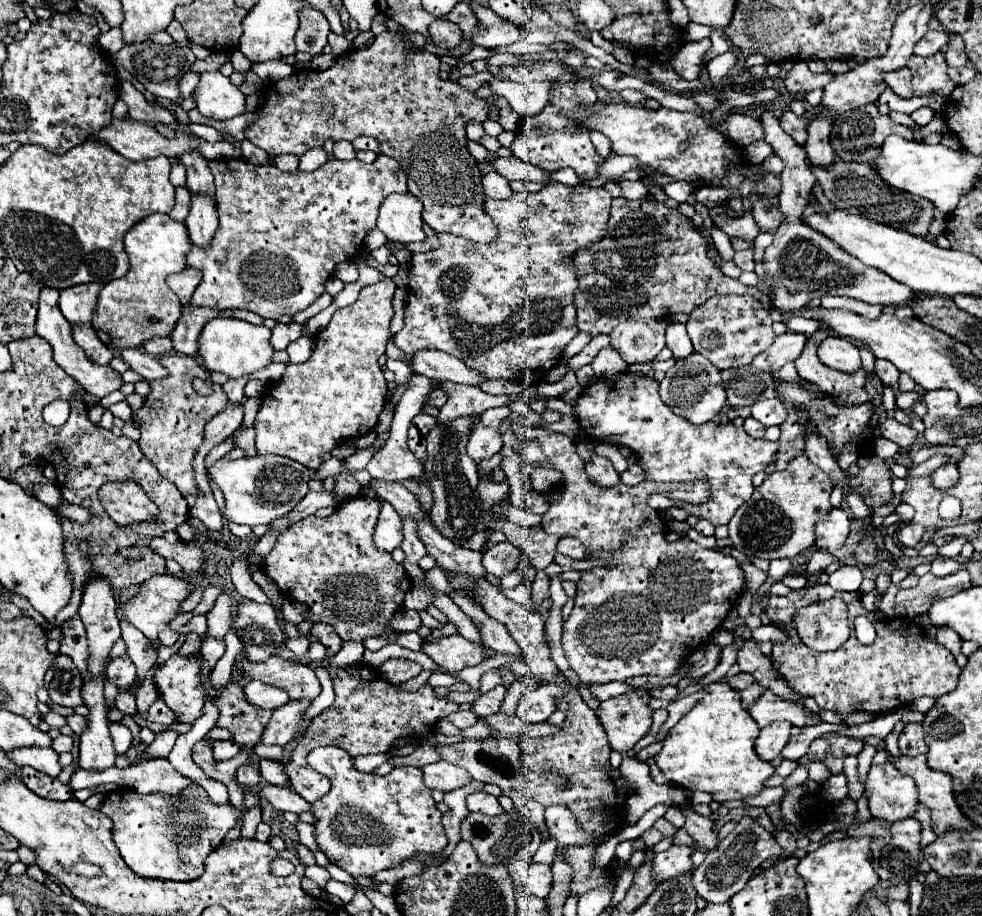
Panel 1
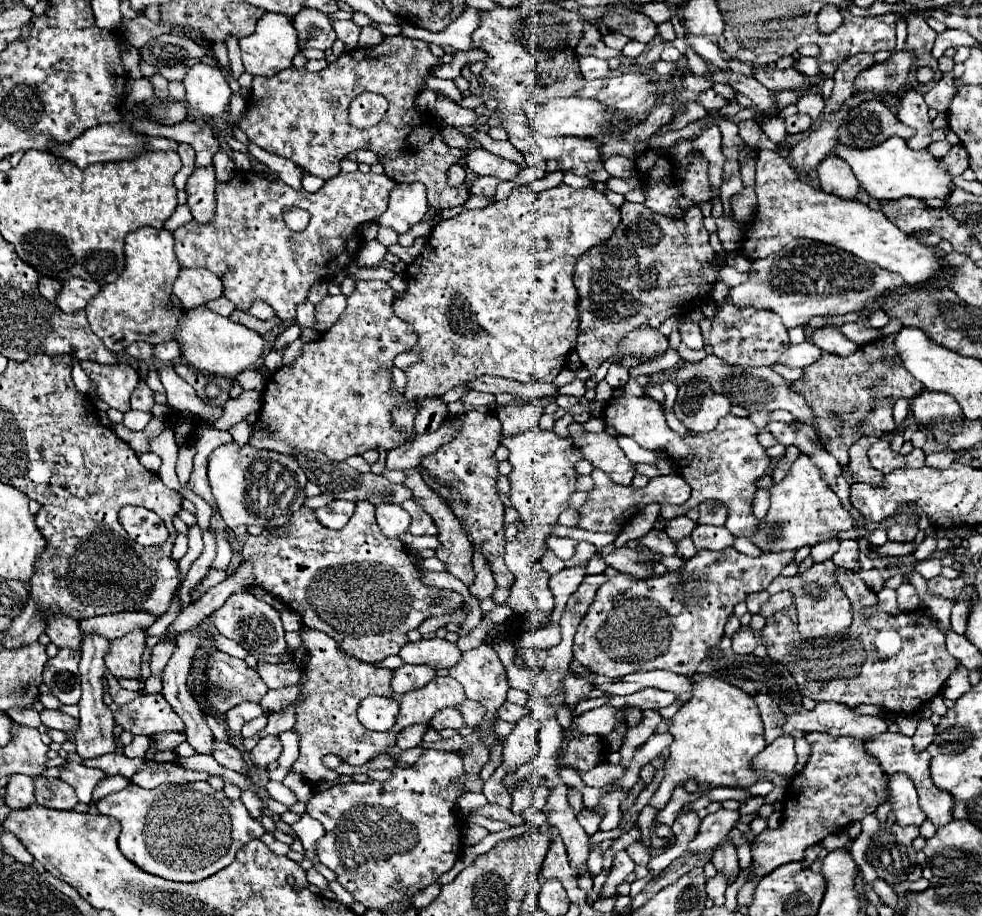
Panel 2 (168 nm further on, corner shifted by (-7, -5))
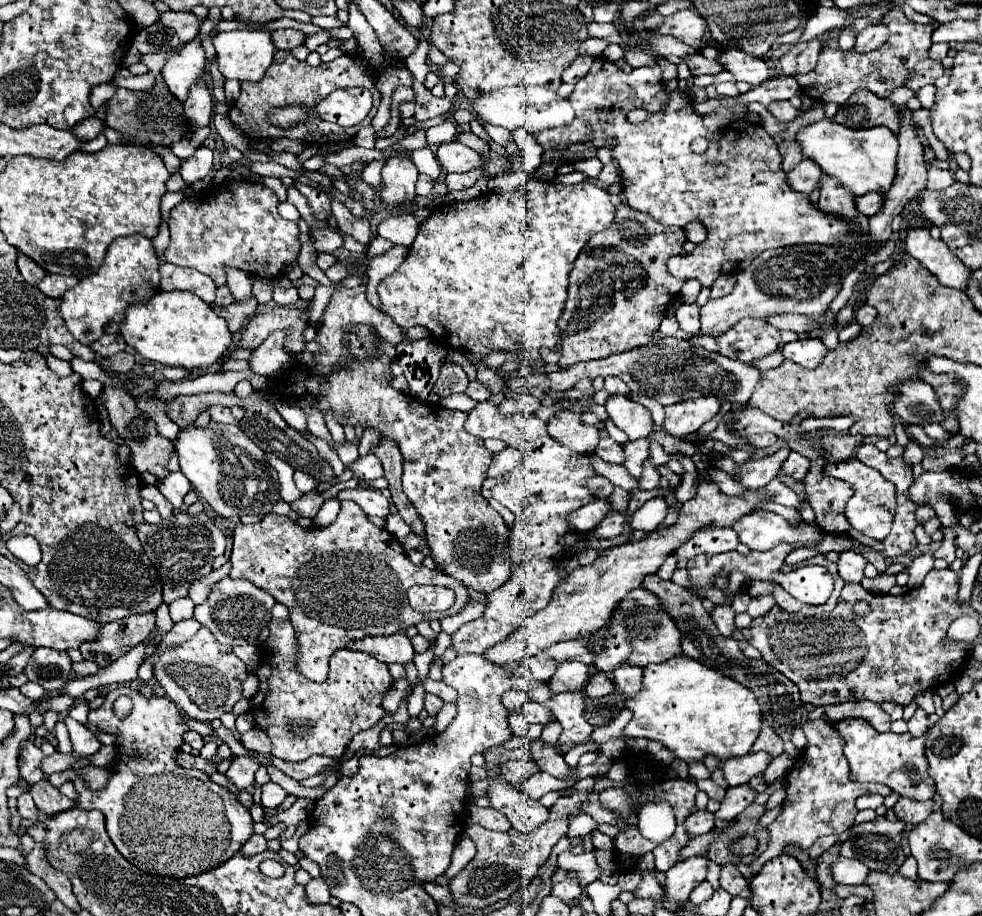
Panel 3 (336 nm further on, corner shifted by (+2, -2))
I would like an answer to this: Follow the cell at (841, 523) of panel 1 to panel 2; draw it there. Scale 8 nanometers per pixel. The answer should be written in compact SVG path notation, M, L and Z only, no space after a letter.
M841 541L839 551L833 555L833 563L843 569L859 571L859 543L857 541Z

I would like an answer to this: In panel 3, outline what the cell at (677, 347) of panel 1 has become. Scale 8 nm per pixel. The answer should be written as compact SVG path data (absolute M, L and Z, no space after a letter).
M682 304L676 310L676 320L680 324L680 330L698 336L700 334L700 310L696 304Z

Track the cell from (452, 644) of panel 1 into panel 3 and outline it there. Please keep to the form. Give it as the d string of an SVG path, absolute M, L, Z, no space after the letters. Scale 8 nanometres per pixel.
M398 632L394 636L376 636L376 638L364 638L358 640L356 644L352 644L350 650L360 650L366 652L370 656L374 656L376 660L382 660L384 664L408 664L414 662L414 648L408 640L406 634Z

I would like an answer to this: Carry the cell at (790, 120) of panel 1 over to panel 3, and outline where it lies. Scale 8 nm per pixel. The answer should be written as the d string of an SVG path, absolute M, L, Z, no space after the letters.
M780 102L780 104L772 104L772 108L768 108L772 112L772 116L780 122L792 122L800 110L796 110L790 102Z

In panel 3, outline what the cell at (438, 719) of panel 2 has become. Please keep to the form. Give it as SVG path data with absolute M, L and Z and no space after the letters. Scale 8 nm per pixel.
M426 694L426 698L424 698L424 708L426 708L426 714L428 716L436 716L438 712L440 712L440 708L444 706L444 702L438 698L438 696L434 696L434 694Z

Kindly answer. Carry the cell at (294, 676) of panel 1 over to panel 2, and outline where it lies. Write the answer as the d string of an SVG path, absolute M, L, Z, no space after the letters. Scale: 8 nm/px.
M209 651L205 655L205 675L207 681L203 681L203 697L209 703L209 709L217 715L225 715L231 707L243 701L259 701L267 693L267 685L261 681L257 671L253 671L243 659L231 657L221 651Z

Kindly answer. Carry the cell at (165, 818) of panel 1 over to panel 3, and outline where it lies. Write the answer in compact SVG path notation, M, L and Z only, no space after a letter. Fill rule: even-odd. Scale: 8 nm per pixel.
M120 686L108 692L104 704L98 710L90 710L88 722L96 724L102 732L118 734L116 746L120 752L120 762L112 770L108 784L98 792L90 792L80 778L74 780L78 792L78 806L100 810L106 816L106 830L110 840L114 842L118 852L124 854L136 868L140 868L142 872L172 876L172 878L196 876L224 864L254 834L250 812L234 798L234 794L228 788L218 786L208 778L208 774L200 770L186 770L176 764L176 754L182 746L184 732L188 732L188 724L172 700L168 698L148 700L142 694L138 694L138 690ZM118 696L132 698L134 708L126 720L118 720L112 712L112 704Z

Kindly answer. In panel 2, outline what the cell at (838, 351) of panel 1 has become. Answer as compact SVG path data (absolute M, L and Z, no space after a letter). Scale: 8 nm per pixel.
M821 327L813 331L815 335L815 345L827 353L839 355L839 357L849 357L853 351L857 351L857 345L847 339L837 327Z

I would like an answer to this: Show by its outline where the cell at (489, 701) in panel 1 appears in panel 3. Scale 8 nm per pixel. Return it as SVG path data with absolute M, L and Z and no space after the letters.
M528 700L528 702L522 706L522 714L526 716L526 722L528 722L528 724L536 724L536 722L548 724L548 722L554 720L554 716L550 714L548 708L544 708L544 706L540 706L540 704L532 702L532 700Z

